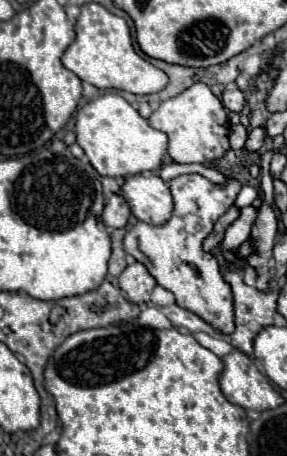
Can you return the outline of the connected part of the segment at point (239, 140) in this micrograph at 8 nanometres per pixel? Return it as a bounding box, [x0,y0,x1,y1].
[229,124,249,148]

